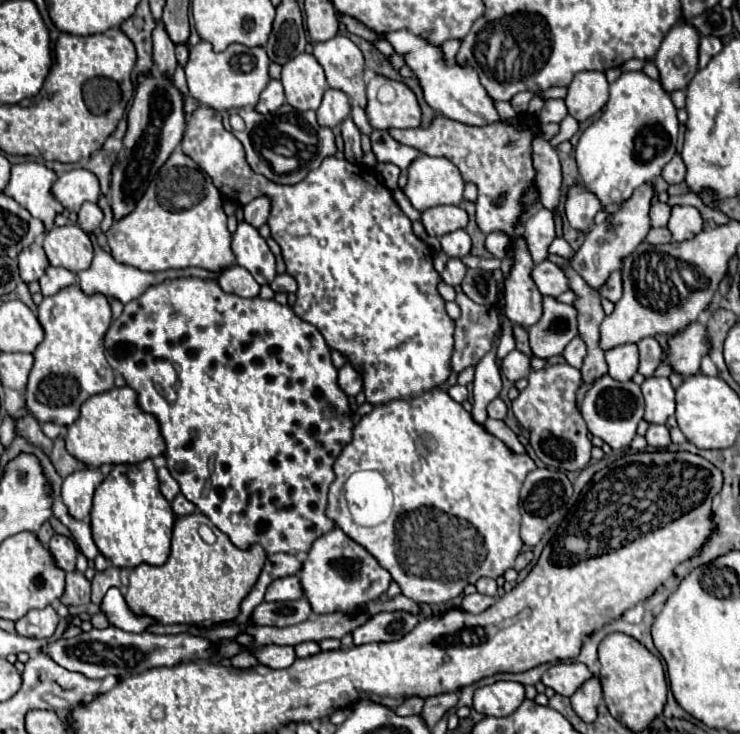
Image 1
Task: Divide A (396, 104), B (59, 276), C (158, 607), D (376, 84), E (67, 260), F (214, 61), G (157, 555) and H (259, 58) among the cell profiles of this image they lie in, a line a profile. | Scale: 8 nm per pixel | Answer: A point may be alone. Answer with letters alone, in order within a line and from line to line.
A D
B
C
E
F H
G

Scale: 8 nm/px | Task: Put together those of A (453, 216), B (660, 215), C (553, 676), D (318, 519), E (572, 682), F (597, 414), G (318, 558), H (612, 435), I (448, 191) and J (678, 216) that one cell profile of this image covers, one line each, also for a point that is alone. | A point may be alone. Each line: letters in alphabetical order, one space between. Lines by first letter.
A
B
C E
D
F H
G
I
J

